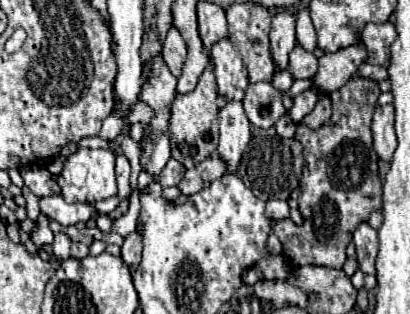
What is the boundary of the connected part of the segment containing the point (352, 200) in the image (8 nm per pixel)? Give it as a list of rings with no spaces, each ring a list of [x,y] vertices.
[[[356,76],[356,78],[352,78],[346,86],[342,86],[340,90],[332,92],[332,118],[330,118],[324,126],[320,126],[318,130],[312,130],[312,128],[308,128],[308,126],[304,126],[304,124],[298,124],[298,126],[296,126],[294,140],[298,140],[298,142],[304,146],[304,170],[302,170],[302,178],[300,178],[300,196],[298,196],[300,214],[302,214],[304,222],[302,222],[300,226],[292,224],[292,220],[278,220],[278,222],[272,224],[272,232],[280,238],[280,242],[282,242],[282,250],[284,250],[284,254],[290,258],[290,262],[292,262],[294,266],[308,266],[308,264],[312,264],[312,266],[342,268],[344,262],[346,262],[346,246],[348,246],[350,240],[352,240],[352,232],[356,230],[356,226],[358,226],[360,222],[368,220],[370,212],[382,208],[382,180],[380,180],[380,172],[378,172],[378,154],[376,154],[376,150],[374,150],[374,146],[372,146],[372,132],[370,132],[372,114],[374,114],[374,108],[376,108],[378,96],[380,96],[378,82],[374,82],[374,80],[370,80],[370,78],[360,78],[360,76]]]

